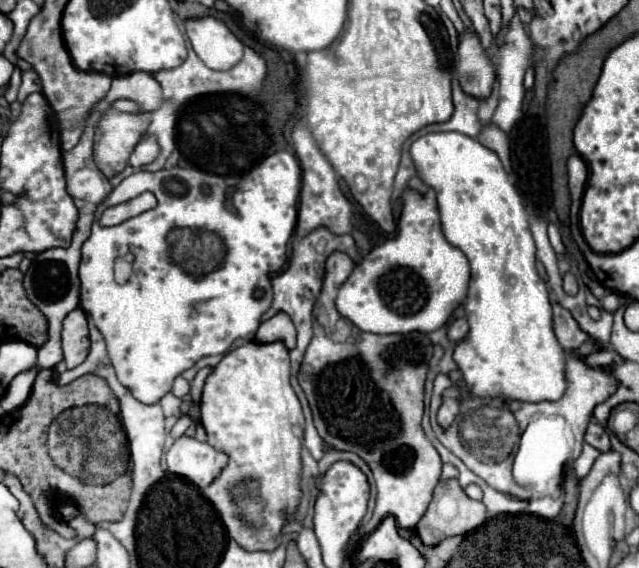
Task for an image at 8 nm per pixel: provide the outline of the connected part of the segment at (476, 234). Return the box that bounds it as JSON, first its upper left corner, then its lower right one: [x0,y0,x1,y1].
[410,131,566,403]

